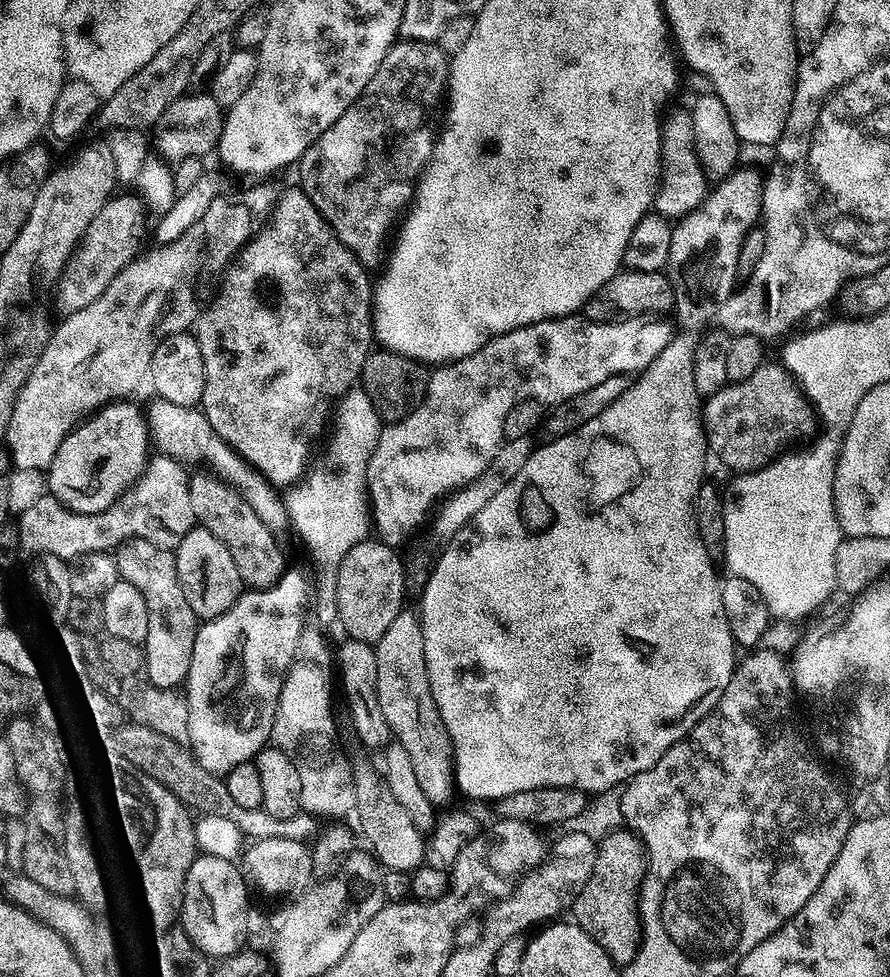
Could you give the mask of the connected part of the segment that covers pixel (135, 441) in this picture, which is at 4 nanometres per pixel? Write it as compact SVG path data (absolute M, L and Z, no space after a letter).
M132 402L105 404L100 411L92 413L87 420L77 424L64 439L62 446L58 446L58 454L54 454L54 462L46 470L47 491L61 500L67 508L73 508L82 514L105 512L144 475L150 460L150 429L142 408L128 403Z

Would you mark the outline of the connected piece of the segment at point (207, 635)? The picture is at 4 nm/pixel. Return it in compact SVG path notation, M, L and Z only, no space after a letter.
M289 567L275 583L267 587L253 587L251 590L241 592L234 606L230 606L230 610L226 610L221 616L213 616L205 619L206 622L204 626L202 628L199 627L193 642L192 661L190 662L188 677L186 679L186 687L188 686L186 699L188 708L192 714L198 714L198 712L204 713L202 713L200 717L198 717L198 715L195 717L194 723L187 729L186 735L188 735L189 742L192 743L193 748L200 756L198 758L210 764L213 771L227 774L232 771L234 766L255 761L256 755L271 741L272 727L276 721L276 705L279 704L280 694L284 691L284 678L288 675L288 671L292 669L292 664L296 661L300 651L301 640L304 637L306 629L304 611L306 611L307 608L308 580L298 569Z

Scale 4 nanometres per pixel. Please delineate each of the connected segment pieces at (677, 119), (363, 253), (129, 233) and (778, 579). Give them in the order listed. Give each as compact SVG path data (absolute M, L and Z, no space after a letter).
M691 111L669 115L663 127L664 150L660 168L660 187L656 190L655 211L665 218L683 218L700 208L710 193L710 181L698 156L694 140L694 122Z
M405 39L401 42L394 43L392 49L386 54L386 58L382 58L382 62L378 66L374 78L370 78L370 82L366 82L366 90L362 90L362 94L346 110L346 114L342 114L342 118L338 118L338 122L334 122L334 126L330 126L325 130L325 132L304 151L304 155L301 156L298 161L298 169L300 168L299 187L304 189L304 192L310 198L310 202L314 202L314 206L322 214L324 221L332 227L336 237L338 237L339 240L360 259L360 263L369 270L375 270L380 263L380 267L385 263L386 248L384 252L384 243L388 240L388 231L390 231L392 227L394 227L393 229L397 227L398 221L405 215L409 205L413 203L418 181L420 177L423 176L424 169L428 167L428 161L432 158L433 150L436 149L438 143L438 123L436 124L436 115L438 115L439 112L441 115L442 109L446 104L446 93L449 91L449 67L449 53L443 52L439 43L431 40Z
M140 194L120 195L113 195L98 214L98 218L94 218L80 247L73 253L72 259L64 268L64 274L58 285L58 304L61 304L67 313L82 310L90 306L90 302L98 299L106 290L106 286L110 286L110 282L118 278L121 270L132 263L139 253L136 251L140 248L140 239L147 232L149 235L150 209L144 197Z
M820 440L813 448L808 448L805 452L792 452L785 450L776 459L770 461L766 466L762 466L757 472L742 472L733 475L732 481L728 484L728 489L723 489L724 498L724 555L723 563L728 563L727 571L738 578L746 578L746 582L752 583L758 589L758 594L762 594L762 602L766 602L769 617L776 620L791 620L800 622L803 616L810 612L816 612L828 599L832 592L837 591L836 587L836 559L838 558L838 546L842 539L840 531L840 520L836 516L836 503L834 502L834 474L836 473L836 457L840 454L840 440Z

